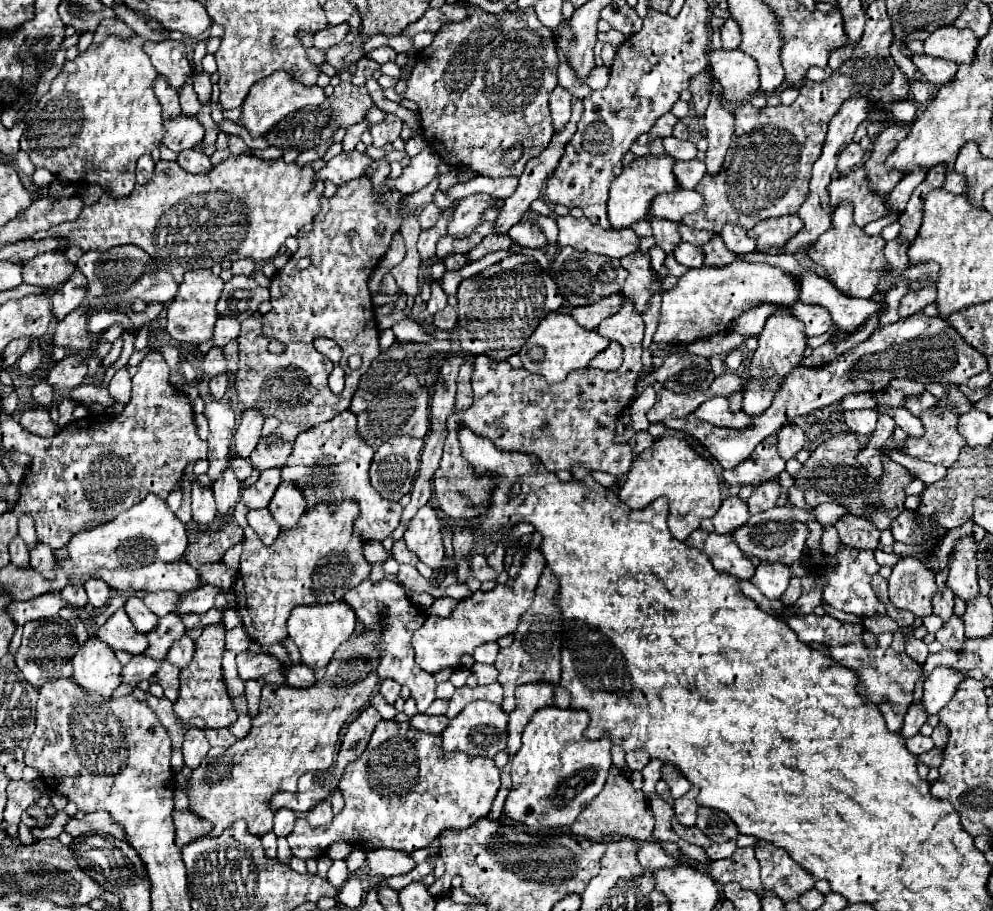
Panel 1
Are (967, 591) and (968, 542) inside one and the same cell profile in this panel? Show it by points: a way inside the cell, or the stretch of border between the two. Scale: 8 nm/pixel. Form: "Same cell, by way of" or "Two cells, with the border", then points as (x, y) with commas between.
Same cell, by way of (960, 582)

